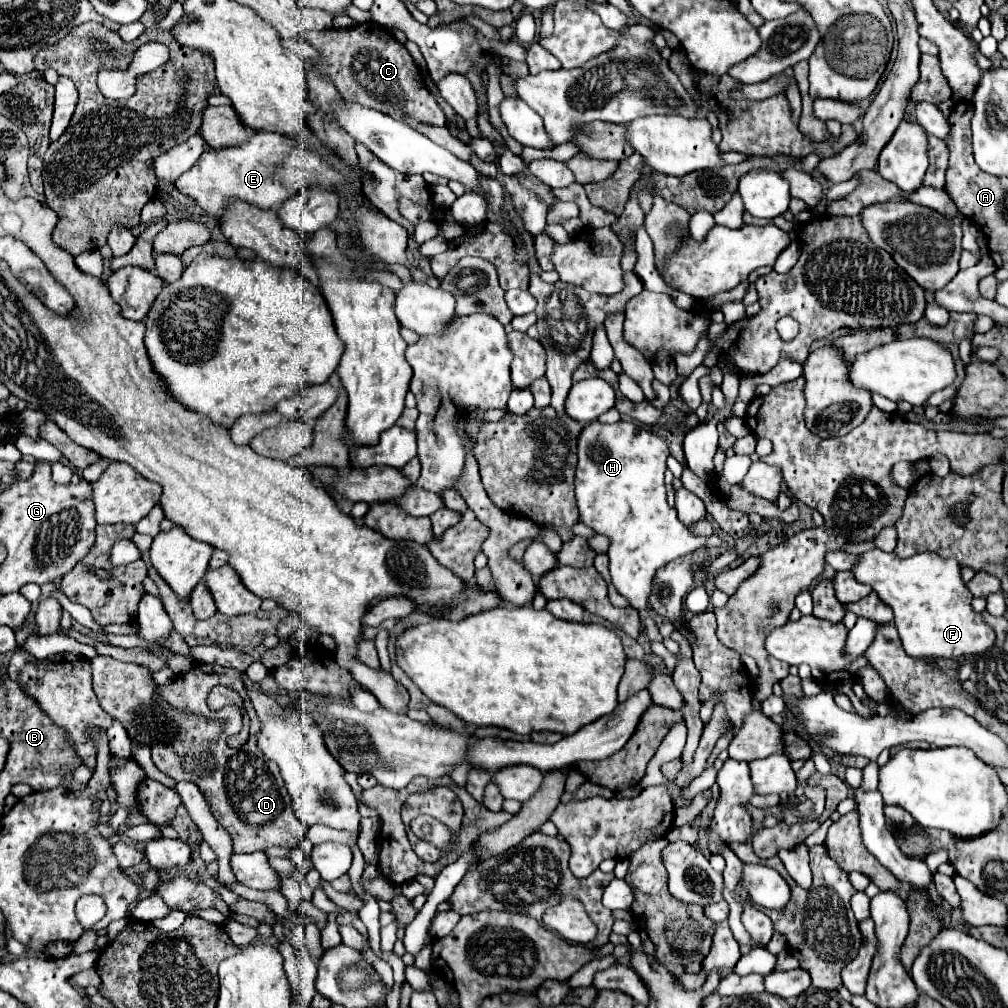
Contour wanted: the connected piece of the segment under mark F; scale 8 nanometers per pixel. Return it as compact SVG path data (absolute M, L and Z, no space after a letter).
M878 548L858 556L854 578L870 584L872 590L894 610L894 624L902 638L904 650L918 658L960 658L964 654L986 652L994 640L994 630L970 606L972 594L960 578L956 560L944 560L934 552L914 554L900 560Z

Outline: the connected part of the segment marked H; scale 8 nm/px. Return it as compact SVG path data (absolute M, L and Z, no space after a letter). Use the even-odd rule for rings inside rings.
M626 420L616 424L592 422L578 436L576 500L580 522L610 540L612 584L638 612L646 610L650 580L662 564L704 544L708 548L726 545L717 534L712 538L694 538L678 520L676 510L668 506L664 484L668 456L668 446L660 436Z

